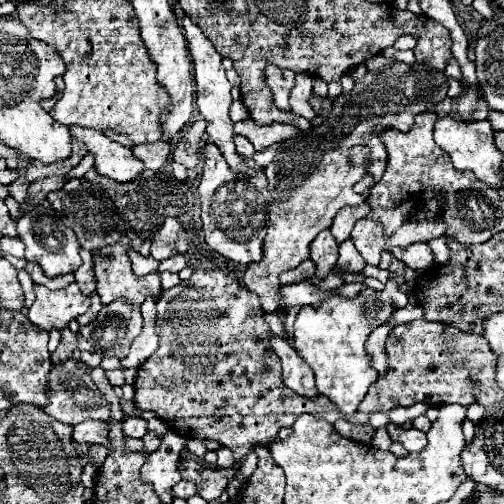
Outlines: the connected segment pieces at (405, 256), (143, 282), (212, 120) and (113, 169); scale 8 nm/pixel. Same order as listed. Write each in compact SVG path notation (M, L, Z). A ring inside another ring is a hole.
M418 242L418 244L412 244L412 246L406 246L406 248L392 248L390 254L404 262L408 268L412 270L426 270L432 266L432 250L428 248L426 242Z
M124 234L122 240L118 244L112 246L106 246L102 248L102 252L96 252L94 254L94 270L96 270L96 280L98 280L98 294L102 298L102 304L112 304L114 300L118 298L124 298L126 302L134 304L134 306L140 306L148 296L152 296L154 300L160 298L162 294L162 284L160 284L160 276L158 274L148 274L148 276L136 276L130 268L130 260L128 260L128 254L126 254L126 248L130 246L130 238ZM102 254L108 254L112 256L110 260L108 258L102 258Z
M184 16L184 20L182 20L182 28L184 28L190 58L192 58L192 64L194 64L196 106L198 106L200 114L204 116L204 120L208 122L206 134L208 134L210 142L220 148L220 152L226 158L226 162L230 164L230 168L248 176L250 168L244 166L244 158L236 152L236 146L234 146L234 122L230 120L230 104L232 104L230 90L232 90L232 86L226 80L226 72L224 72L224 66L222 66L222 56L216 52L212 42L202 34L202 30L188 16Z
M72 126L70 132L74 138L84 142L90 152L94 152L96 156L94 168L98 170L98 174L114 182L132 182L144 172L142 160L134 158L130 148L108 140L102 132L78 128L78 126Z

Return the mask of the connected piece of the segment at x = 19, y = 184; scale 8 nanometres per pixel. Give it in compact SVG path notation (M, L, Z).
M20 176L20 178L18 178L12 186L8 186L8 188L10 188L12 198L16 198L20 204L28 202L30 194L28 194L28 182L26 182L26 178L24 178L24 176Z

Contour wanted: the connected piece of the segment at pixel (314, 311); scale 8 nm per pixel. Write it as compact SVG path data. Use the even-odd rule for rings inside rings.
M394 278L388 280L382 292L362 292L362 296L354 300L332 296L324 300L320 308L302 308L296 318L294 350L312 368L318 392L332 400L346 416L358 410L368 386L378 380L378 370L374 370L366 352L366 340L374 328L388 320L392 304L396 308L404 308L408 304L408 296L400 292Z

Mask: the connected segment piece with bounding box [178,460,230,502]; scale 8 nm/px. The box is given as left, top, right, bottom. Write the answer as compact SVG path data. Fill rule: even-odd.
M184 460L178 466L178 470L180 470L184 480L196 482L198 494L208 502L220 498L220 494L226 490L226 486L230 482L226 470L214 468L214 466L208 466L204 462L196 462L196 460Z

